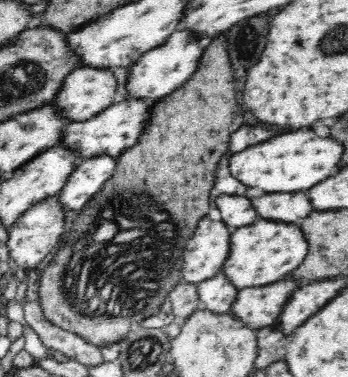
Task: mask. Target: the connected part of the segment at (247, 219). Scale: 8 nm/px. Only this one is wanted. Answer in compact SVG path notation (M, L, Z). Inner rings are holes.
M224 195L218 197L215 203L221 213L222 221L232 229L250 225L259 218L251 200L246 196Z

